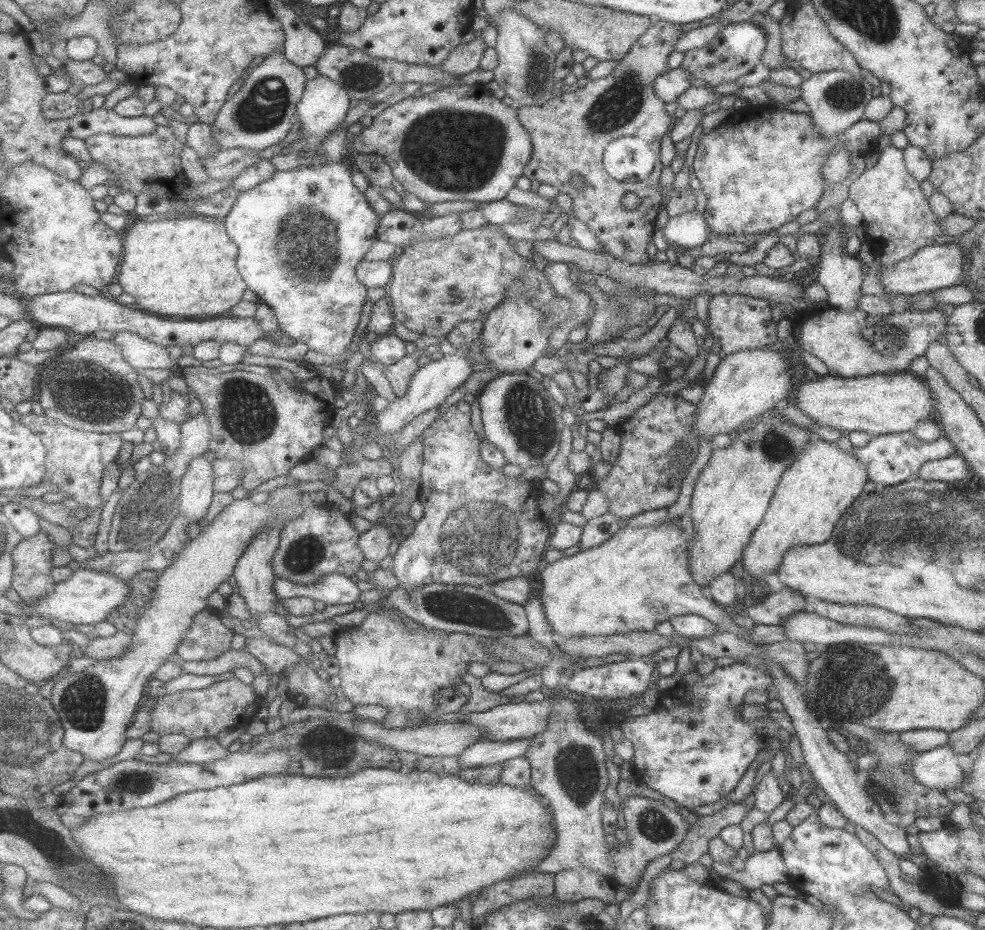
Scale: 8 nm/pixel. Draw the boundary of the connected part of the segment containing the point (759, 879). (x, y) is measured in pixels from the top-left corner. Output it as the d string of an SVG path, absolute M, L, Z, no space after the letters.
M776 848L753 852L744 860L743 870L713 862L713 878L730 878L748 889L759 888L763 884L788 882L788 874L780 851Z

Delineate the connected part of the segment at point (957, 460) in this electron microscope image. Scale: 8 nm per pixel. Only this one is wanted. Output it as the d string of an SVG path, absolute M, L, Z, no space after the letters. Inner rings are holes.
M955 452L945 459L922 464L915 476L923 481L952 482L952 484L957 484L968 474L966 463L961 453Z

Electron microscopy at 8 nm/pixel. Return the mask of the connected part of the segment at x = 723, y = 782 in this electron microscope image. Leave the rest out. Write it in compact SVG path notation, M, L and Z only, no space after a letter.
M735 662L729 666L715 666L709 674L700 675L696 683L687 686L680 681L673 688L660 692L657 706L652 712L640 717L629 717L620 724L622 736L632 744L631 763L637 773L637 780L662 794L665 801L688 809L722 800L732 792L760 750L757 744L758 732L735 709L744 702L745 692L753 689L765 691L766 686L771 685L772 678L764 663L753 669L743 662Z

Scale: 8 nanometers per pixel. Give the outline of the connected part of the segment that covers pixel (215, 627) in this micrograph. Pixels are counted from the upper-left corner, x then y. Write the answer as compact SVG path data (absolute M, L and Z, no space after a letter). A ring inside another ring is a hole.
M208 607L195 617L178 646L185 660L213 660L231 650L235 632L221 622L220 613Z

